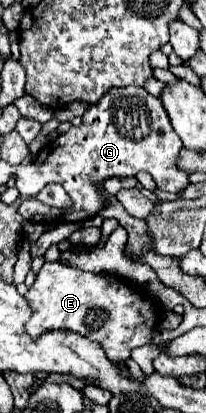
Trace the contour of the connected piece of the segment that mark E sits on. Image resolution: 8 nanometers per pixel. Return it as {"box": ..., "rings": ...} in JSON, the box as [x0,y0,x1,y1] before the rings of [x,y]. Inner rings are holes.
{"box":[24,262,162,362],"rings":[[[46,262],[40,274],[36,276],[34,286],[26,292],[24,298],[30,302],[32,308],[32,316],[26,322],[26,332],[30,334],[30,338],[38,338],[50,330],[70,330],[98,342],[112,362],[124,362],[134,348],[148,344],[154,334],[154,328],[162,320],[162,310],[154,304],[152,298],[142,294],[142,290],[138,292],[134,290],[134,286],[120,284],[118,278],[114,278],[112,274],[92,274],[80,268],[62,266],[60,262],[52,262],[52,264]]]}

